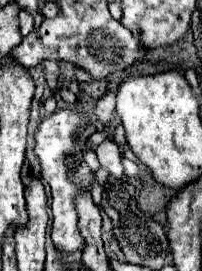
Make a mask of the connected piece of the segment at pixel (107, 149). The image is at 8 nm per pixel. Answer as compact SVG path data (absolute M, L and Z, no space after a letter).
M104 140L98 148L96 148L96 154L98 154L98 160L102 166L108 168L108 164L112 168L108 168L108 172L116 178L122 178L124 176L124 166L122 166L122 156L120 156L120 150L116 146L114 140Z

